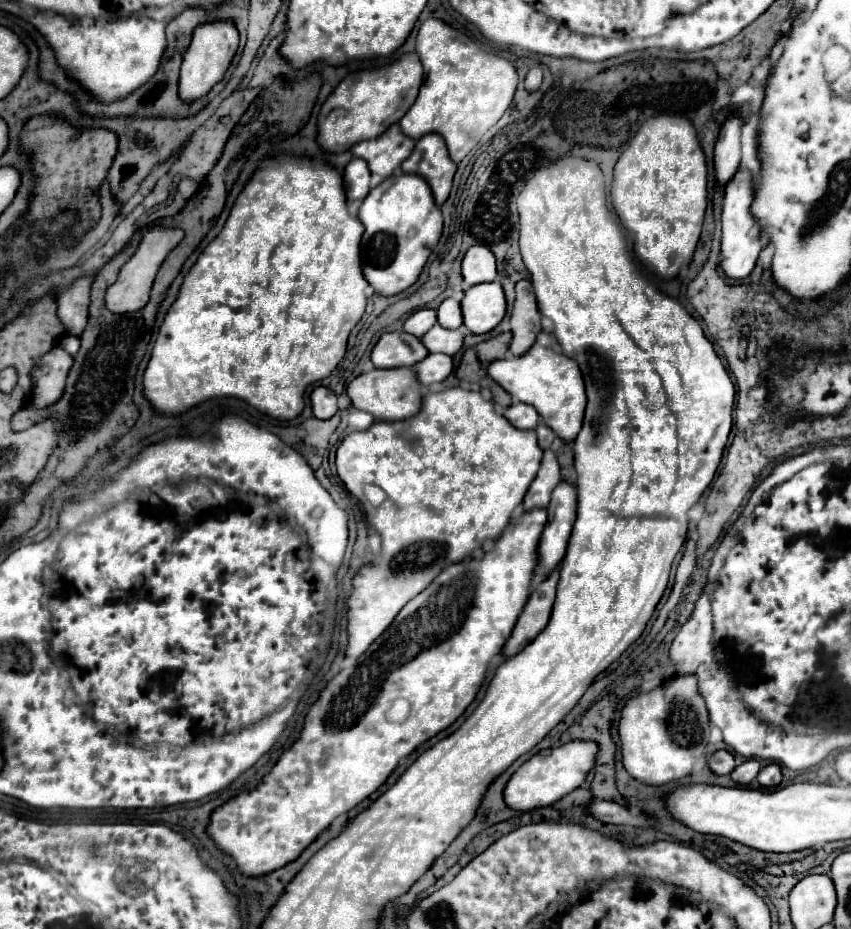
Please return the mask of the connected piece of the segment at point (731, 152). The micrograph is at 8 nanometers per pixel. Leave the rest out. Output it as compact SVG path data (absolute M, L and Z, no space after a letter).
M731 116L719 134L719 140L715 144L715 180L721 188L737 174L739 162L741 162L741 120L739 116Z

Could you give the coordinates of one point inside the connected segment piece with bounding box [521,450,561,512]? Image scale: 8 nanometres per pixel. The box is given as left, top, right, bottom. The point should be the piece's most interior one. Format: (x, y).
(539, 493)

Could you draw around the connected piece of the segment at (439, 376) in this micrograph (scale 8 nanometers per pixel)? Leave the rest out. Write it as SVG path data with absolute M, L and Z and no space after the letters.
M429 354L415 366L417 380L423 386L429 386L433 382L443 382L451 374L451 370L453 370L453 358L445 354Z

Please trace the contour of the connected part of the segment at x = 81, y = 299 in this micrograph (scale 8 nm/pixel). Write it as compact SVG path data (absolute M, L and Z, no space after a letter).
M79 278L59 296L59 320L67 330L67 336L81 336L87 324L89 288L91 278Z

